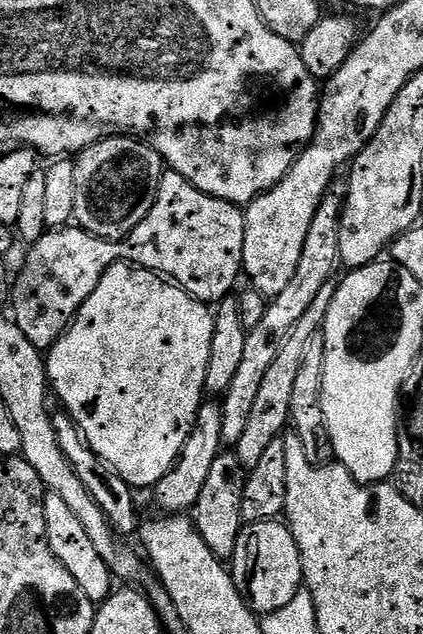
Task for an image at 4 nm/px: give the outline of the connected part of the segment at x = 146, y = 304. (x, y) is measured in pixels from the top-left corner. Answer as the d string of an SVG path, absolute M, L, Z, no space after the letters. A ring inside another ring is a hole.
M128 262L112 264L103 274L99 286L95 286L95 294L83 302L83 306L73 317L69 328L48 349L45 362L45 371L49 374L49 387L52 395L61 399L60 407L71 414L71 418L79 426L84 434L86 442L114 468L119 475L128 482L130 488L152 489L173 469L174 462L179 458L183 446L193 429L193 423L197 417L197 411L201 409L203 397L206 395L205 379L207 378L207 362L211 358L211 338L213 337L213 317L210 305L202 300L196 300L191 294L187 294L172 280L156 273L148 268L134 266Z

